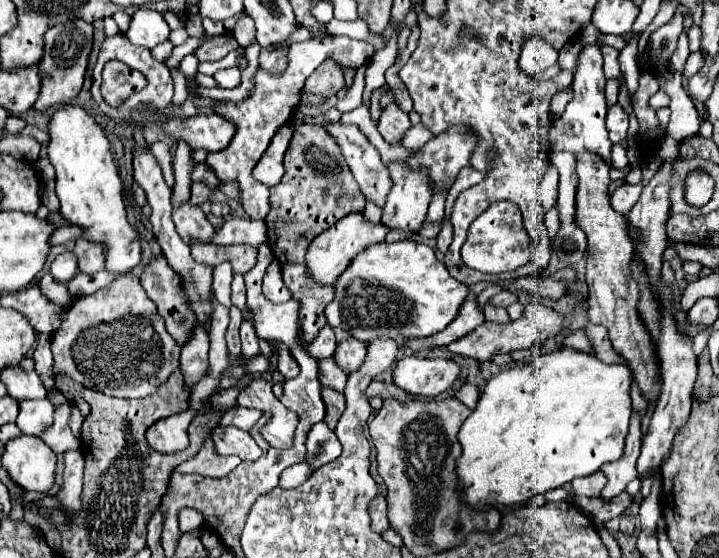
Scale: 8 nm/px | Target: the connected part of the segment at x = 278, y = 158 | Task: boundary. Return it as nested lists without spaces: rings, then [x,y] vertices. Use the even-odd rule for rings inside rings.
[[[282,125],[282,129],[278,129],[278,133],[272,138],[270,149],[266,149],[262,159],[254,167],[254,179],[264,183],[266,187],[272,187],[276,183],[280,183],[280,179],[284,175],[282,157],[284,157],[286,149],[288,149],[290,137],[292,137],[292,127]]]

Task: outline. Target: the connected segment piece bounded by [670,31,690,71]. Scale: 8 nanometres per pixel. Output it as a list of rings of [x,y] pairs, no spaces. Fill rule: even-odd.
[[[682,31],[680,37],[678,37],[678,47],[676,47],[676,51],[674,51],[674,55],[672,55],[670,62],[672,62],[672,65],[674,65],[678,71],[683,71],[689,54],[688,35]]]

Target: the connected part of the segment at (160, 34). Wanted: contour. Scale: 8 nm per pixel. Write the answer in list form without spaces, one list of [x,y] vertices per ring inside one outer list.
[[[138,9],[132,15],[130,29],[126,33],[126,37],[134,45],[146,49],[154,49],[156,45],[164,43],[168,35],[170,35],[170,27],[166,19],[158,11],[150,11],[150,9]]]

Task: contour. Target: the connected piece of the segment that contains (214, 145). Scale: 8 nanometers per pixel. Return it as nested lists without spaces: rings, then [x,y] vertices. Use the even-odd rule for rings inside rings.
[[[216,113],[174,117],[166,121],[166,133],[174,139],[186,139],[192,149],[206,149],[208,153],[214,153],[230,145],[236,125]]]

